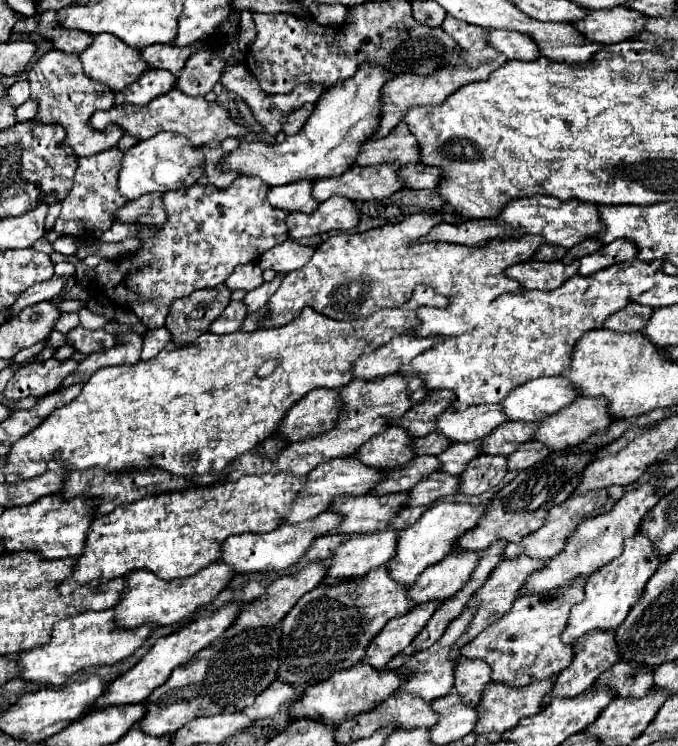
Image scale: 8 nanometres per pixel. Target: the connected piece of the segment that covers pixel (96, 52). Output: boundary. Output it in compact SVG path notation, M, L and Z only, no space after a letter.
M109 33L94 35L92 45L80 53L80 61L92 79L108 83L114 91L124 91L144 71L152 69L140 59L138 49L124 45Z

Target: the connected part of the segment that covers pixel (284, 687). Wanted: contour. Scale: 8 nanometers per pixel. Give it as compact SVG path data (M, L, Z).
M272 683L272 687L264 689L258 697L256 703L252 707L246 707L242 713L248 715L250 719L264 719L264 717L272 717L282 705L290 703L294 699L294 689L288 683Z

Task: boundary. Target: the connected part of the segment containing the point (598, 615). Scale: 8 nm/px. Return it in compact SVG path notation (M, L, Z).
M634 535L634 537L626 539L624 553L618 559L610 561L608 565L600 567L600 571L592 573L586 579L584 601L576 603L572 607L568 625L562 631L562 641L574 643L588 631L608 631L608 629L614 631L624 621L624 617L628 615L632 605L638 603L638 599L642 597L642 591L646 587L646 581L652 577L652 573L658 569L660 563L662 561L656 559L652 543L644 535Z

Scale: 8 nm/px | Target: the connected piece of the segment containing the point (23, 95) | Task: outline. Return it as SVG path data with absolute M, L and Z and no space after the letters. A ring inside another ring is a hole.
M18 81L12 87L8 87L10 99L14 105L22 105L24 101L30 99L30 83L28 81Z

